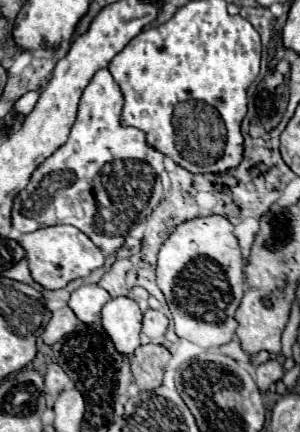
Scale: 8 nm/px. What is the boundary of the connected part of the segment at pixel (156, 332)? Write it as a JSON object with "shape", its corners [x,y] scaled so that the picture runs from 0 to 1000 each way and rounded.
{"shape":[[[487,718],[480,722],[480,773],[507,787],[540,782],[560,759],[560,736],[527,718]]]}

